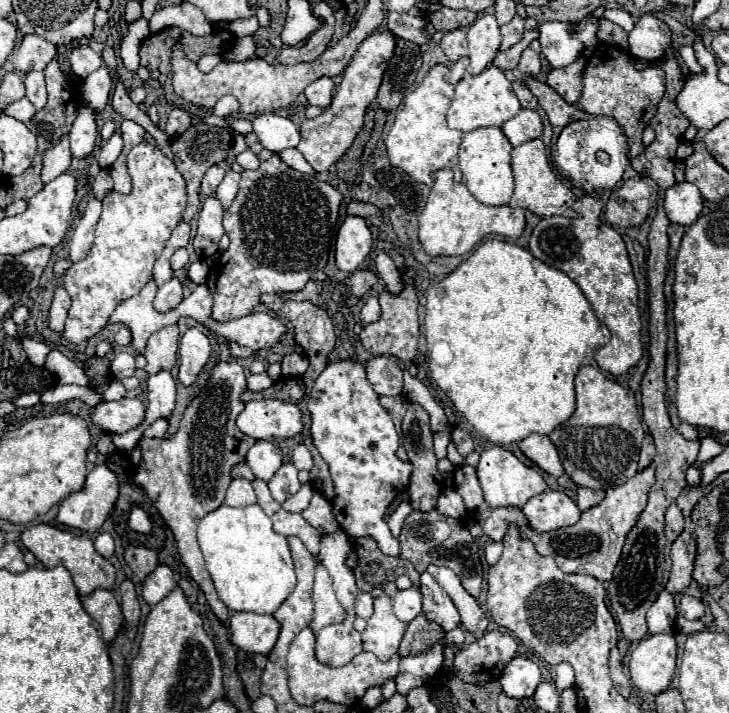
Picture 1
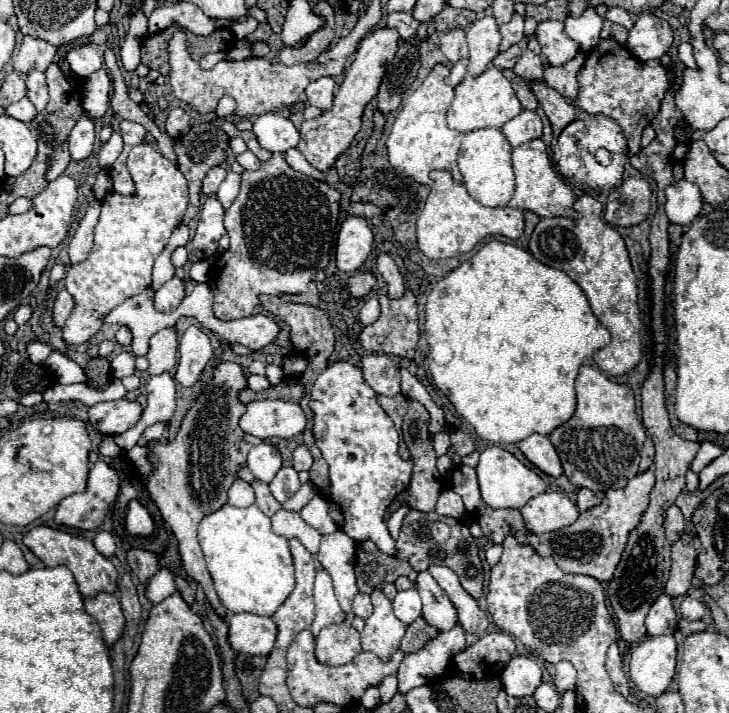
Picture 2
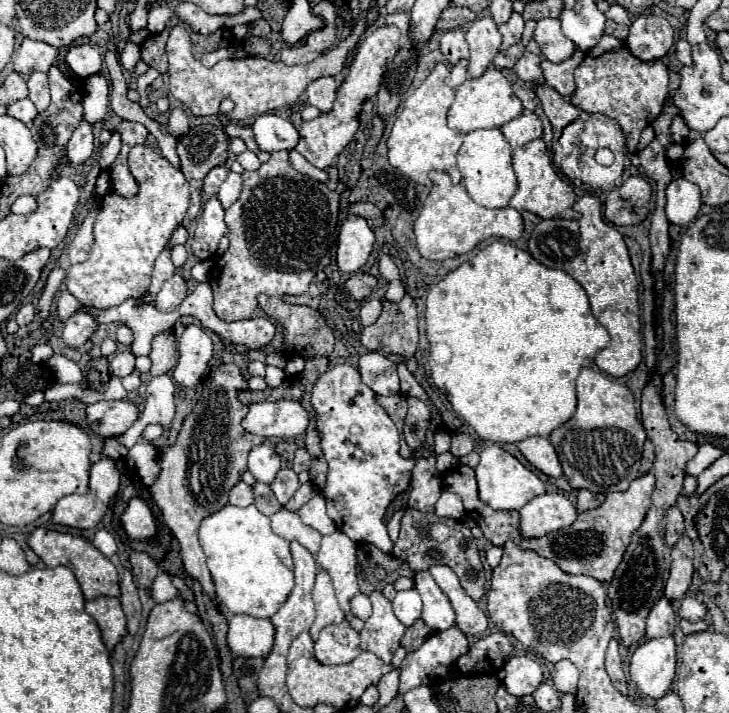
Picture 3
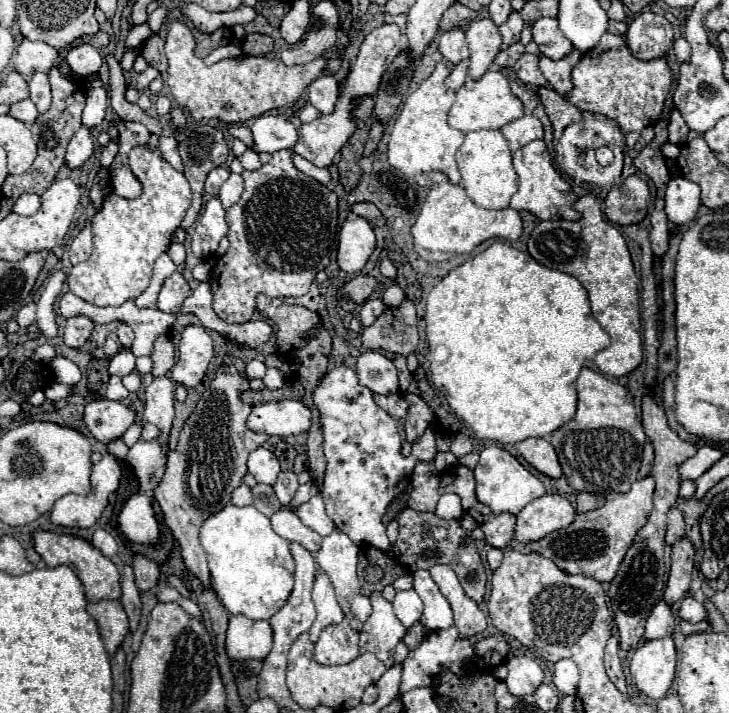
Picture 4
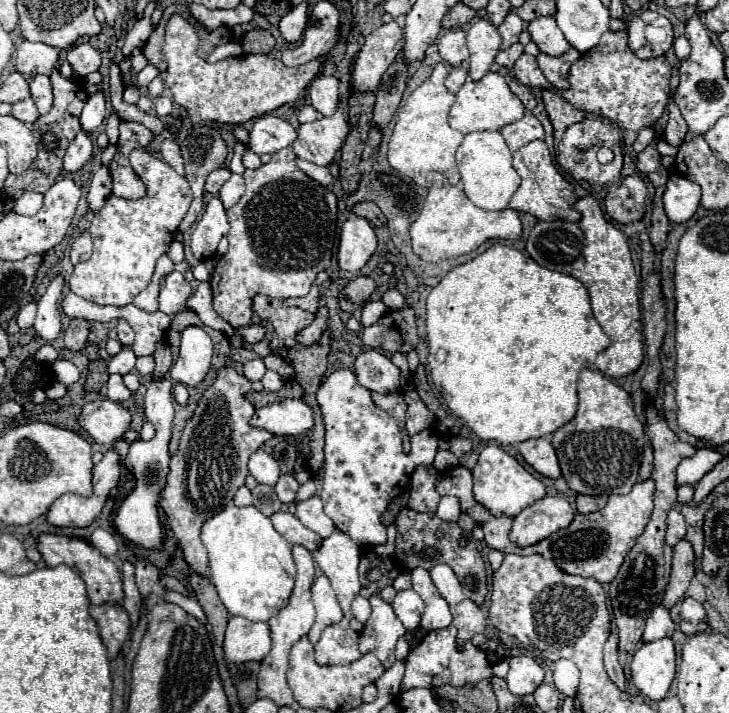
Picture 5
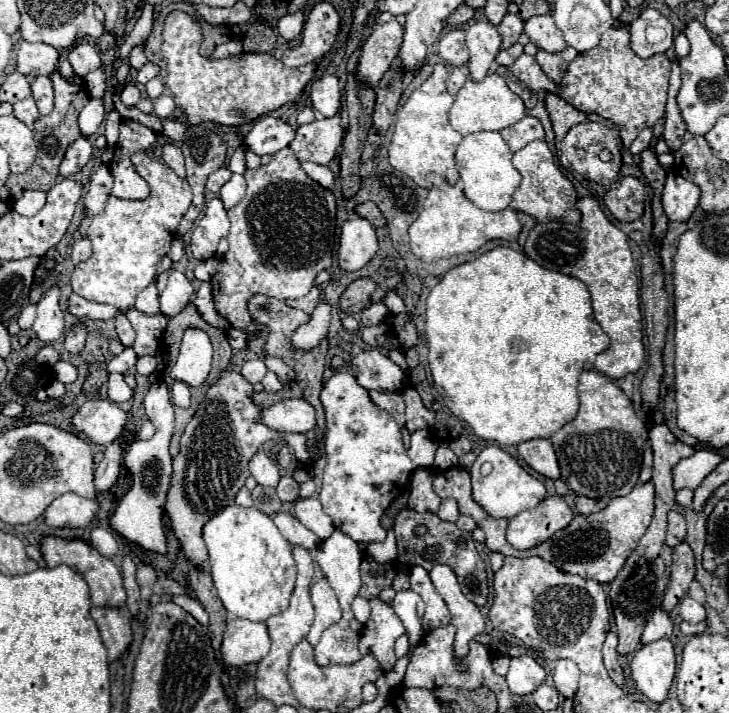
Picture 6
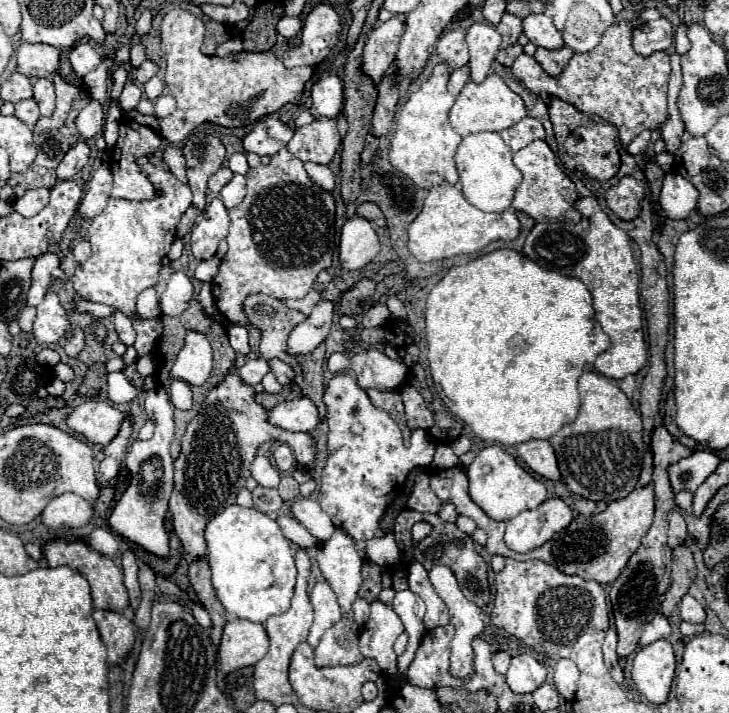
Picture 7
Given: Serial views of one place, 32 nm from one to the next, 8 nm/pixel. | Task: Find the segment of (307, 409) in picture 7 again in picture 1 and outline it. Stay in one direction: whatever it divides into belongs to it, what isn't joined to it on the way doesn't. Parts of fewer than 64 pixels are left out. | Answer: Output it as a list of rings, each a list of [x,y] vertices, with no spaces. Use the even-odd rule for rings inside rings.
[[[252,400],[236,420],[238,428],[258,440],[292,438],[302,432],[304,420],[296,404],[282,400]]]

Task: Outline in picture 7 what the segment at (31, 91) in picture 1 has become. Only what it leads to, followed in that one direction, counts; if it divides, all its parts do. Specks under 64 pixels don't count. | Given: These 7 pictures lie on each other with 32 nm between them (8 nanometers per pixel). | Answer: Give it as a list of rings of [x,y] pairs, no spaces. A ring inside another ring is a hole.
[[[38,78],[38,82],[34,84],[34,100],[40,106],[42,116],[52,116],[54,112],[54,102],[56,102],[56,94],[54,94],[54,84],[48,78]]]

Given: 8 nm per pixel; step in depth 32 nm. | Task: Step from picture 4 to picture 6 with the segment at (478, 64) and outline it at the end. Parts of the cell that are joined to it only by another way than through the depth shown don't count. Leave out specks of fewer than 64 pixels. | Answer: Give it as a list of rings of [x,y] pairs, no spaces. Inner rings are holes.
[[[474,22],[466,30],[466,46],[470,50],[468,68],[470,68],[470,78],[474,82],[484,80],[500,50],[500,44],[502,38],[496,32],[496,26],[492,26],[490,22]]]

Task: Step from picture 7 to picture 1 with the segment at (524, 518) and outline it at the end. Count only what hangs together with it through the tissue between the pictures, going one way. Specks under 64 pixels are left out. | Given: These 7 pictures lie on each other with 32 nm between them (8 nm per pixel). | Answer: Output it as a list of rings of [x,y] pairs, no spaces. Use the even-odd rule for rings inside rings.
[[[544,490],[530,498],[522,508],[530,528],[536,532],[550,532],[564,526],[572,526],[580,518],[580,510],[572,498],[560,490]]]

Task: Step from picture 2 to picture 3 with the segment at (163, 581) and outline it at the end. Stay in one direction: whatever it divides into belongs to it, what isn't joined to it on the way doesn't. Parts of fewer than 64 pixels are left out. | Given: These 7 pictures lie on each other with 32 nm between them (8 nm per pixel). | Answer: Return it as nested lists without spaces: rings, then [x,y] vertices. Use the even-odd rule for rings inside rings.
[[[162,572],[156,580],[154,580],[154,584],[152,584],[152,596],[154,596],[154,600],[156,602],[168,602],[168,600],[172,600],[172,598],[180,598],[178,596],[178,590],[172,586],[172,582],[170,582],[170,574],[166,574],[166,572]]]

